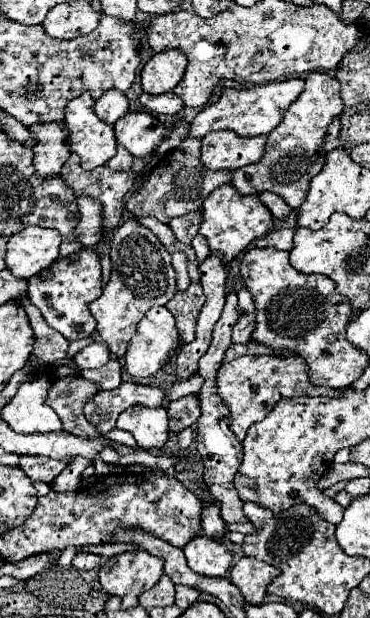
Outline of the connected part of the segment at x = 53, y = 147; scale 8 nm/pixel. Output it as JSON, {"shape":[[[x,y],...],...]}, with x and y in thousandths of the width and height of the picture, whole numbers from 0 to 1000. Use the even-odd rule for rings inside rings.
{"shape":[[[149,197],[149,201],[95,201],[95,207],[84,204],[84,214],[95,217],[100,236],[89,239],[95,246],[95,278],[105,282],[105,288],[149,288],[165,282],[170,265],[186,256],[186,243],[176,233],[176,201],[170,197]]]}

